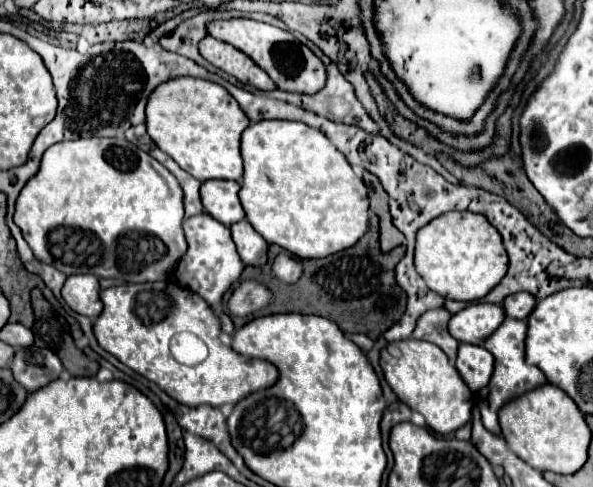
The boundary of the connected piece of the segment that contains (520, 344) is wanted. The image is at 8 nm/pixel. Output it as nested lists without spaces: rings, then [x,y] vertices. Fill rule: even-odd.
[[[504,319],[504,323],[486,339],[484,347],[494,355],[494,373],[490,377],[490,383],[486,387],[486,395],[482,395],[482,391],[478,393],[478,411],[480,411],[480,419],[482,419],[482,425],[492,431],[492,433],[500,433],[500,427],[498,427],[498,409],[512,397],[518,397],[526,391],[532,391],[536,389],[538,385],[544,385],[546,383],[546,377],[544,373],[534,367],[534,365],[528,365],[524,361],[524,337],[526,337],[526,321],[518,321],[518,319]]]

